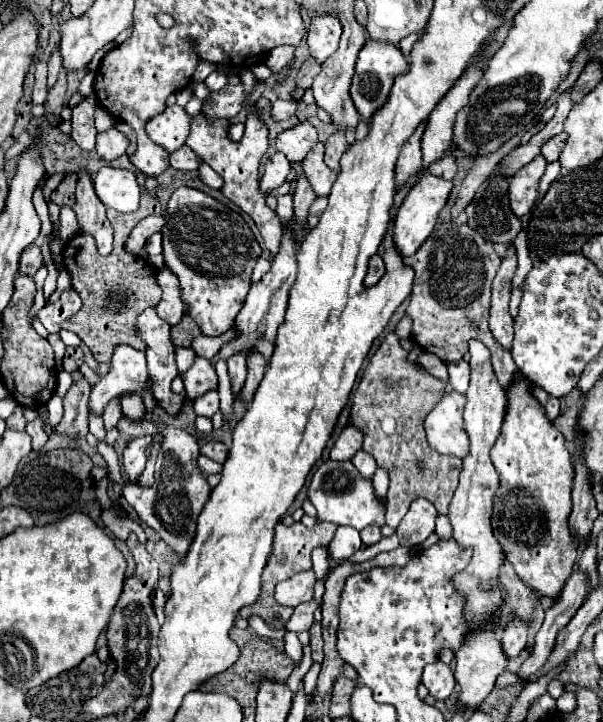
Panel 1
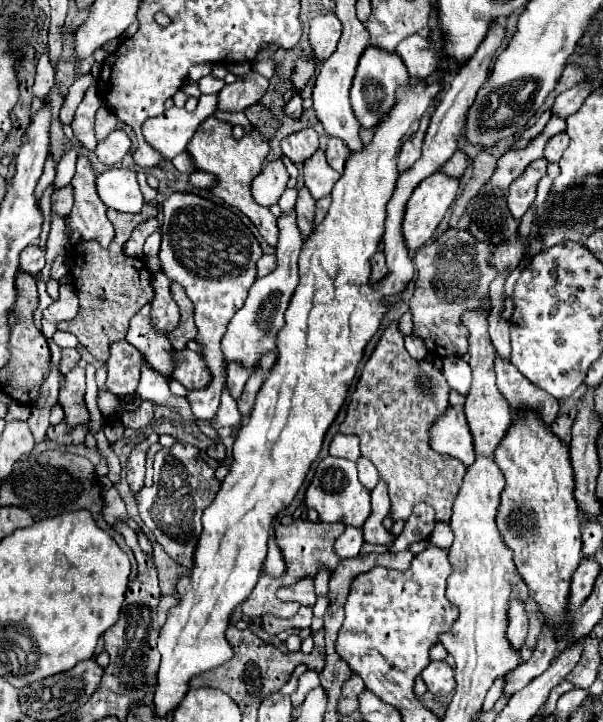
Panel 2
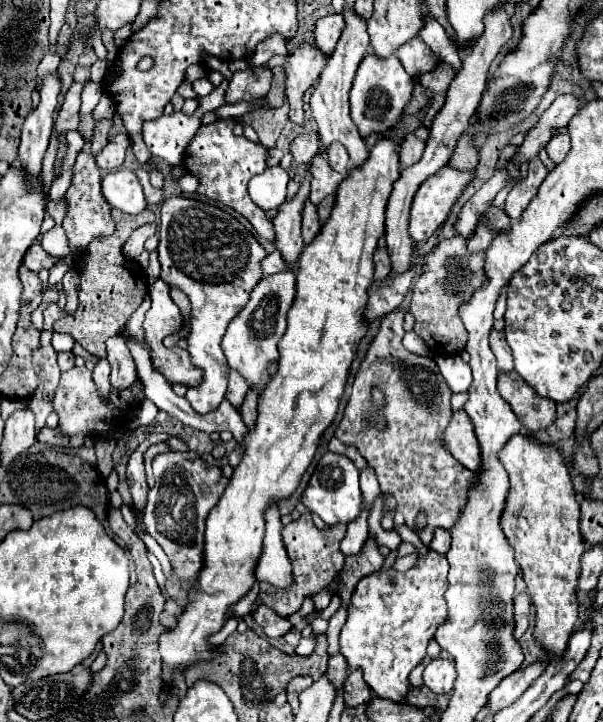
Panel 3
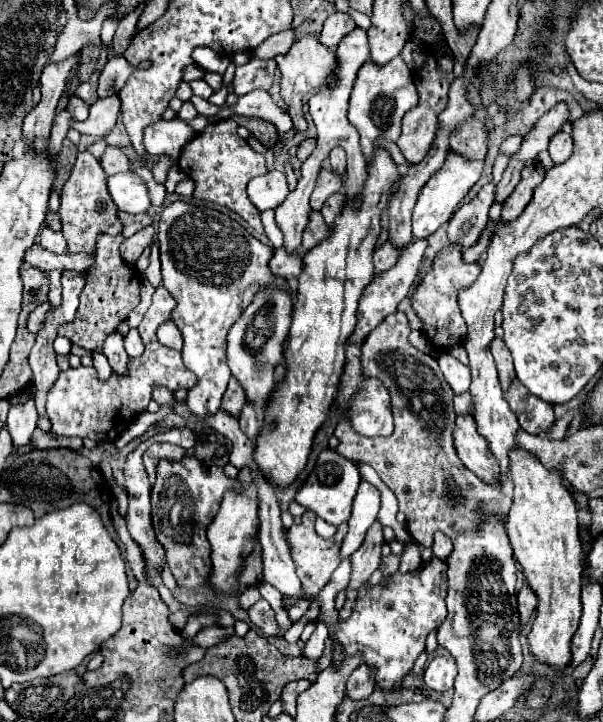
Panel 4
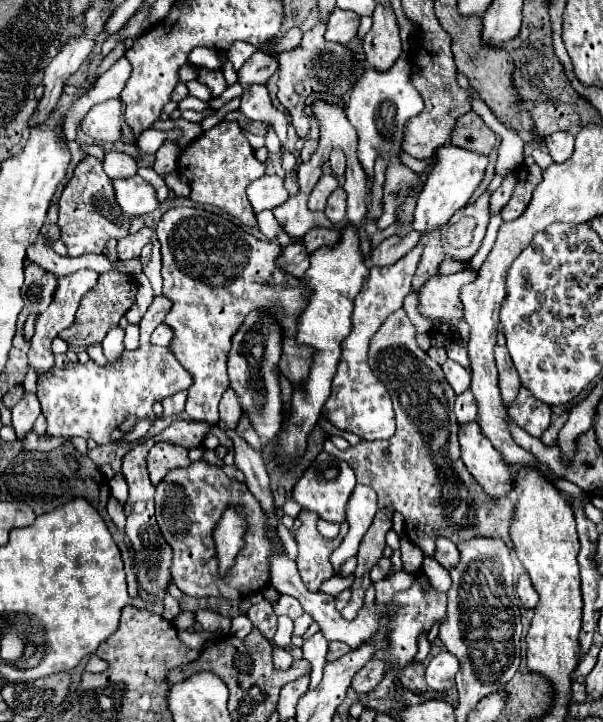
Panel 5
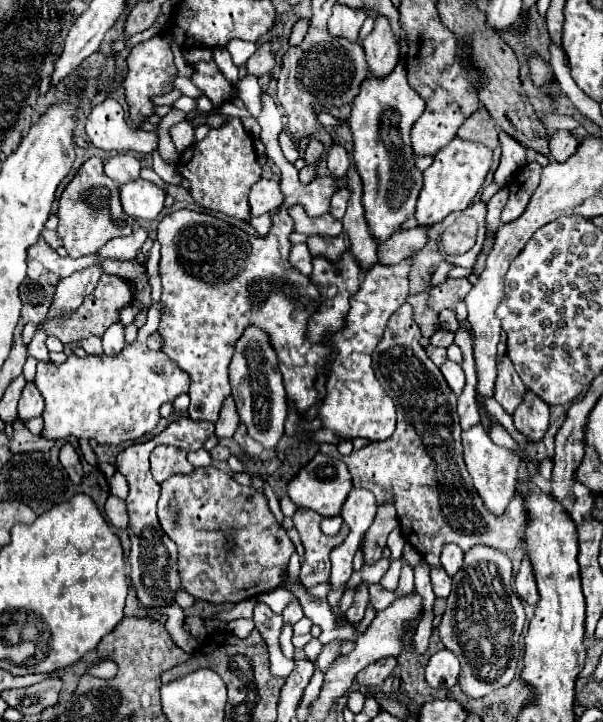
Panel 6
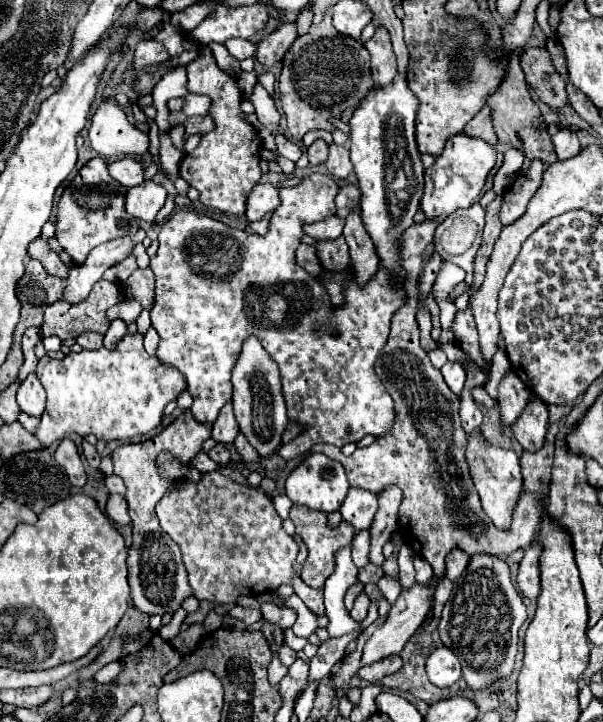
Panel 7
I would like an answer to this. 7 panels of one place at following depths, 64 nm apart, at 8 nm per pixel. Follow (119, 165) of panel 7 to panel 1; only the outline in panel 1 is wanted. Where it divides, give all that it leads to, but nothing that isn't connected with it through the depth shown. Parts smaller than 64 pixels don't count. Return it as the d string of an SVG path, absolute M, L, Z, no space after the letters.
M116 128L96 134L96 152L106 162L122 156L126 152L126 148L128 148L126 136L122 132L118 132Z

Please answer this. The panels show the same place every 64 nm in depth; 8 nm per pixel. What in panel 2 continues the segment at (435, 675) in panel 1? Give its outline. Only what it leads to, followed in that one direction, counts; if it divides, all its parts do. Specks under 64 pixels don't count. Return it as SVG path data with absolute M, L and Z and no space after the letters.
M432 662L424 672L422 672L422 680L426 682L428 690L442 698L442 696L448 696L456 682L454 682L454 670L450 668L448 662Z

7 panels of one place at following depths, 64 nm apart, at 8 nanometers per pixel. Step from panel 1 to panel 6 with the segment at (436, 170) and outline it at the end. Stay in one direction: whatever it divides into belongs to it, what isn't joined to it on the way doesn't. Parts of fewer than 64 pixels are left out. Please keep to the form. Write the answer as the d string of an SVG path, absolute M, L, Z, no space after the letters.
M484 108L472 112L466 118L466 122L458 128L456 136L462 140L486 144L490 150L494 150L500 144L498 142L498 130L494 130L494 124L492 124L492 120Z

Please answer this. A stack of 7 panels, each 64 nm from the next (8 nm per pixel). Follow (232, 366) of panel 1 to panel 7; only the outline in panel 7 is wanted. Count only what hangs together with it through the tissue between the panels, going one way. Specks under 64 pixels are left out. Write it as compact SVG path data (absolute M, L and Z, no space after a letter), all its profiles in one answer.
M228 402L226 408L220 410L220 414L214 422L212 438L220 444L230 444L230 442L234 442L236 434L238 434L238 422L236 422L236 416L232 412L232 402Z

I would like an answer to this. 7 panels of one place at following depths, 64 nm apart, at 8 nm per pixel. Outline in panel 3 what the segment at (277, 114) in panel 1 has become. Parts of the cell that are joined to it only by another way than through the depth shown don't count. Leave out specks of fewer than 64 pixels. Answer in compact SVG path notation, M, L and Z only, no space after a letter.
M300 44L290 56L274 56L266 63L273 69L276 66L286 68L286 96L290 102L290 120L296 124L304 124L302 112L302 96L304 92L316 84L322 66L326 66L326 56L312 48L310 44Z

